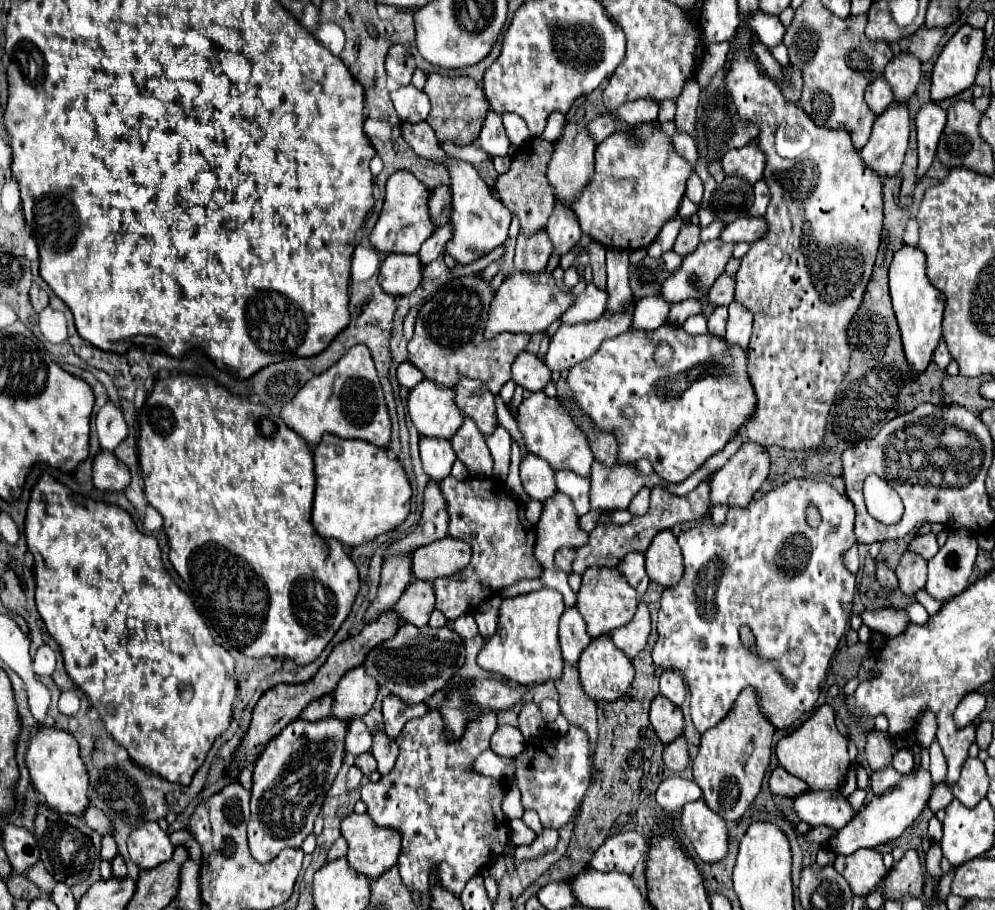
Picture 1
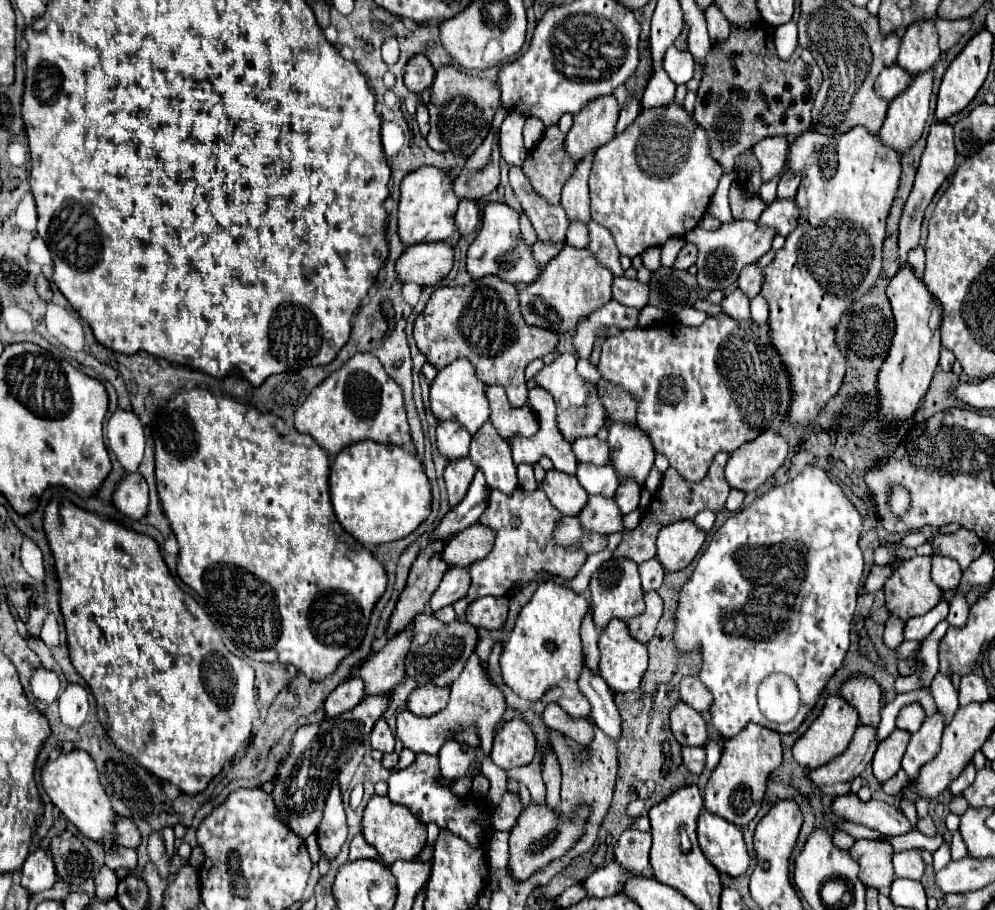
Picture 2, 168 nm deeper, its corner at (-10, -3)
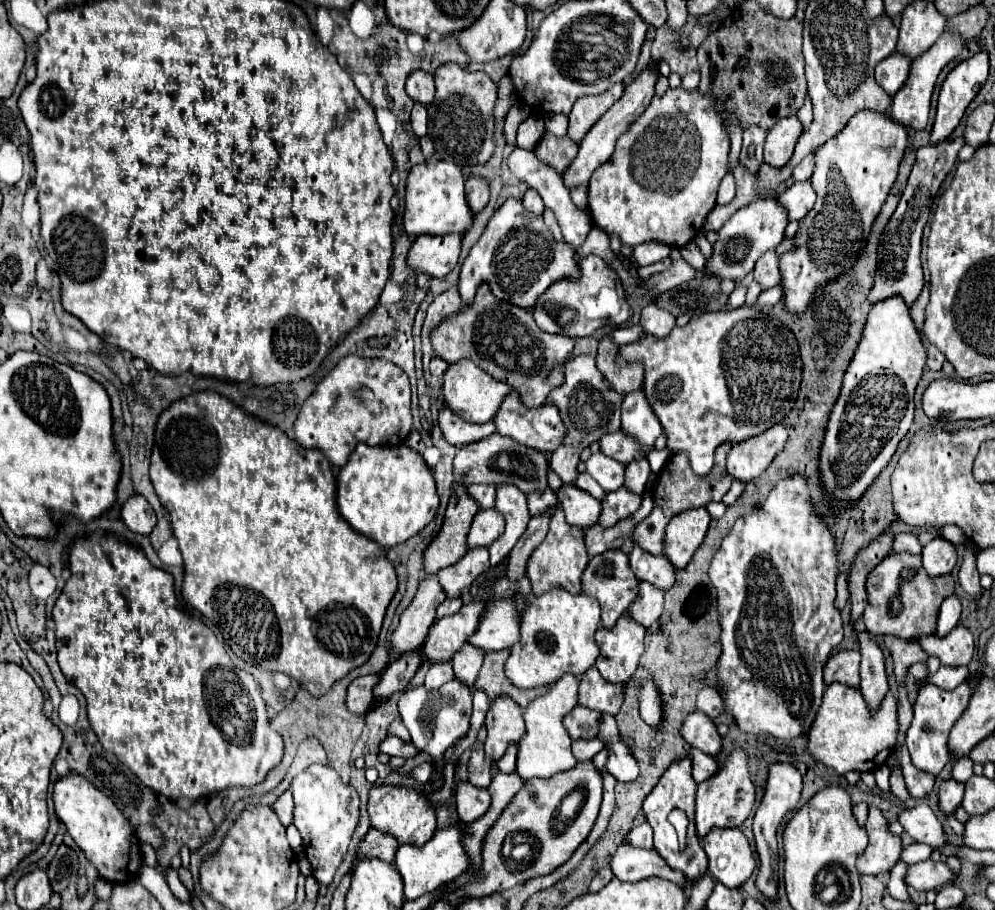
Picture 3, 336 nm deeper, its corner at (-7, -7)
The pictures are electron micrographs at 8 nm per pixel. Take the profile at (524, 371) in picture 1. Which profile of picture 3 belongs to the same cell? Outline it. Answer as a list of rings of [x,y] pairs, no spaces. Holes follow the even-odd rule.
[[[580,355],[570,359],[566,365],[566,381],[564,385],[556,387],[552,395],[548,397],[550,403],[554,403],[560,409],[562,421],[568,429],[562,445],[552,453],[550,457],[550,467],[552,471],[562,479],[564,485],[574,485],[576,475],[578,475],[578,465],[580,465],[580,453],[594,441],[600,441],[604,435],[614,433],[620,429],[620,407],[624,397],[610,389],[610,401],[608,401],[608,381],[602,377],[602,373],[596,367],[596,357],[594,355]],[[580,385],[582,385],[582,409],[580,409]]]

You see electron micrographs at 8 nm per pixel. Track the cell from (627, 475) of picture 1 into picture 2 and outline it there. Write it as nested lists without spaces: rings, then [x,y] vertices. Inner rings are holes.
[[[611,425],[607,443],[609,463],[615,469],[619,481],[623,483],[633,479],[639,487],[645,487],[655,457],[655,449],[651,449],[647,435],[639,433],[637,427],[623,429],[623,425]]]

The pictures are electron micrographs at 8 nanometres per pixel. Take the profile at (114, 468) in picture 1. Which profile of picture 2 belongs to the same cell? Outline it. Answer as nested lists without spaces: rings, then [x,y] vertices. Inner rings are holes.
[[[125,473],[113,493],[113,505],[127,517],[143,519],[147,513],[147,483],[139,473]]]

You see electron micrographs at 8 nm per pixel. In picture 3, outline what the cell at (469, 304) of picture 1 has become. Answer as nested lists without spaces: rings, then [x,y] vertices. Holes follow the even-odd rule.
[[[482,285],[468,309],[438,325],[432,333],[432,345],[436,355],[448,363],[460,359],[476,361],[492,377],[512,385],[522,395],[524,405],[540,407],[546,403],[550,391],[564,381],[564,363],[572,355],[574,339],[542,333],[532,313],[524,313],[524,309],[516,309],[516,305],[508,305],[506,301],[496,301],[488,293],[488,285]]]

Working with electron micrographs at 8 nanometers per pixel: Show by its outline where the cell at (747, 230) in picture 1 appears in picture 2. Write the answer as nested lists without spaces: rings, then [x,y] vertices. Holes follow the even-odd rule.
[[[775,199],[759,217],[759,227],[765,227],[765,229],[775,229],[777,235],[783,235],[787,237],[795,225],[797,225],[797,217],[799,217],[799,211],[795,209],[795,201],[793,199],[787,199],[787,201],[779,201]]]

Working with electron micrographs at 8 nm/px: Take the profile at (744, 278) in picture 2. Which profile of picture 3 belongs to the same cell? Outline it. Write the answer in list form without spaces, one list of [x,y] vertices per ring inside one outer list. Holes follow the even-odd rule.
[[[774,249],[766,251],[754,267],[754,279],[762,285],[762,289],[770,289],[780,283],[780,269],[778,269],[778,253]]]

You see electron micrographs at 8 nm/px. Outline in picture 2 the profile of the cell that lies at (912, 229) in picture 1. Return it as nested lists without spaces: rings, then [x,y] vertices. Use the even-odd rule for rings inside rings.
[[[917,245],[911,249],[911,253],[907,253],[907,263],[911,263],[915,267],[915,271],[919,273],[919,277],[923,275],[923,267],[925,267],[925,255],[923,255],[923,247]]]

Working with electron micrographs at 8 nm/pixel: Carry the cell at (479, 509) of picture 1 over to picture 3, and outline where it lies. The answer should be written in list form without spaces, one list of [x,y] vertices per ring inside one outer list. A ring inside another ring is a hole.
[[[560,507],[554,509],[552,521],[550,521],[550,531],[548,531],[546,539],[534,549],[534,553],[530,555],[528,565],[526,565],[526,573],[530,577],[534,595],[548,593],[550,589],[556,589],[556,587],[562,587],[574,595],[582,593],[580,575],[586,565],[588,565],[588,553],[586,553],[586,543],[584,543],[584,529],[568,525],[564,511]]]

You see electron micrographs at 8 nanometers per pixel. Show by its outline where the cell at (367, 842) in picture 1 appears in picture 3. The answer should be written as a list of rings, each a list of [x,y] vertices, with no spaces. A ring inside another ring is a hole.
[[[392,785],[374,787],[370,791],[368,813],[372,827],[382,829],[384,833],[392,833],[398,839],[398,843],[422,845],[436,831],[436,809],[428,803],[428,793],[416,791],[412,787],[392,787]]]

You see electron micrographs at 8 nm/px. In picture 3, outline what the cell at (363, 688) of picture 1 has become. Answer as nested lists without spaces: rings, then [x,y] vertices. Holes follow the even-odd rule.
[[[426,575],[420,579],[418,593],[410,607],[400,615],[400,623],[392,635],[390,659],[396,661],[400,653],[408,653],[408,649],[416,649],[422,645],[430,625],[436,621],[436,607],[440,605],[440,593],[444,601],[444,589],[436,575]]]

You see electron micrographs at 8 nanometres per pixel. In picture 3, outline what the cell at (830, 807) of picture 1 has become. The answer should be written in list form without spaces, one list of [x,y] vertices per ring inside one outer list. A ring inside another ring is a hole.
[[[926,803],[906,809],[900,815],[900,823],[910,837],[914,837],[918,843],[930,845],[936,851],[948,843],[948,835],[942,827],[942,821],[938,821],[934,811]]]

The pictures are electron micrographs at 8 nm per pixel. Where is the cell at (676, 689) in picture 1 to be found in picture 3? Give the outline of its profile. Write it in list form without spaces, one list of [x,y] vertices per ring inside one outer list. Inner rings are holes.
[[[704,687],[700,691],[700,697],[696,701],[696,707],[698,707],[698,711],[706,713],[710,719],[716,719],[724,711],[724,701],[722,701],[722,697],[714,689]]]

